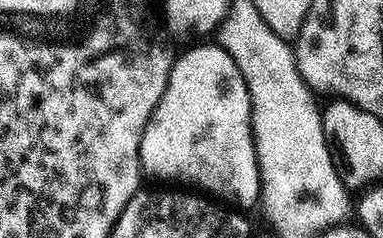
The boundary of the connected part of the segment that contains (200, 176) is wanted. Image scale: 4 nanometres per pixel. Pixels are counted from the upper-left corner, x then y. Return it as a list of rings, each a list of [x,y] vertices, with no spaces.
[[[194,46],[173,59],[164,96],[160,96],[142,133],[140,160],[143,171],[149,177],[151,174],[154,178],[163,178],[166,181],[163,183],[181,184],[238,208],[259,201],[262,180],[258,176],[258,157],[250,123],[250,93],[244,76],[240,76],[240,68],[236,68],[232,56],[228,56],[222,46]]]

